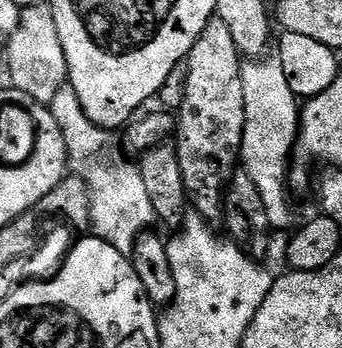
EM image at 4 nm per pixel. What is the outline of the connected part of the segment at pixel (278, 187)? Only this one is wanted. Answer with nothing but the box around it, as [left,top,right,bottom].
[240,58,298,230]

